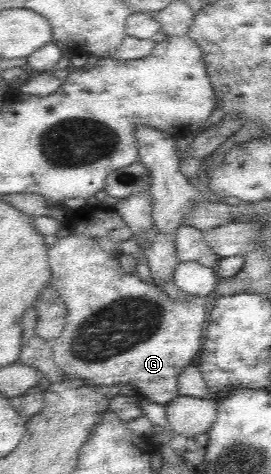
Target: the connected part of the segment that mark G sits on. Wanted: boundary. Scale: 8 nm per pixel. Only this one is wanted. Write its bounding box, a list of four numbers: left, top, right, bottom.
[48,235,208,405]

